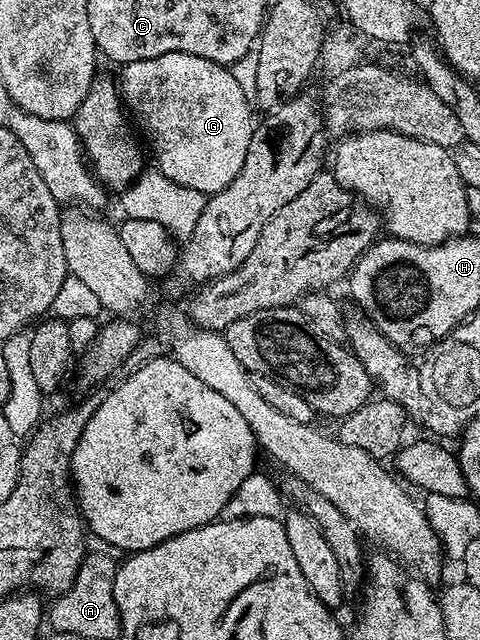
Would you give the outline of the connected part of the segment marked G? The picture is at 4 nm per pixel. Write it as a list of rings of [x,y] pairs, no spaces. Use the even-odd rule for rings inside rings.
[[[172,52],[159,54],[159,58],[147,58],[143,62],[131,62],[124,65],[120,72],[119,87],[124,107],[145,123],[153,139],[153,156],[157,159],[154,160],[155,167],[171,178],[171,182],[212,194],[226,188],[240,174],[243,158],[247,158],[247,146],[251,146],[253,137],[254,109],[226,65],[199,58],[195,54]]]

